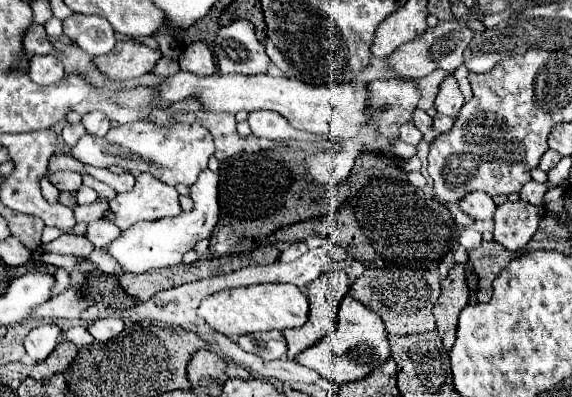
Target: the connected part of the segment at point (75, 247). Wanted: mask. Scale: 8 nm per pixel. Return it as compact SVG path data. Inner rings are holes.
M63 234L57 240L45 244L47 252L55 252L55 254L73 254L73 256L83 256L87 258L93 250L93 244L85 238L85 236L69 236Z

